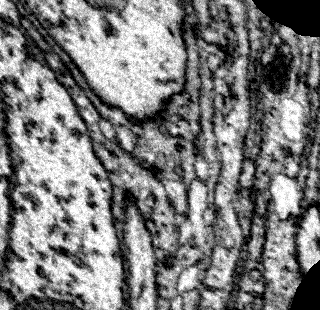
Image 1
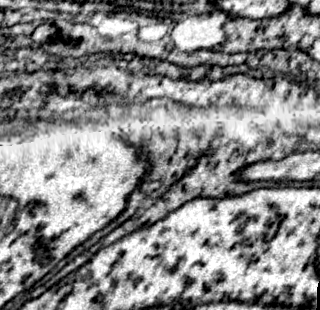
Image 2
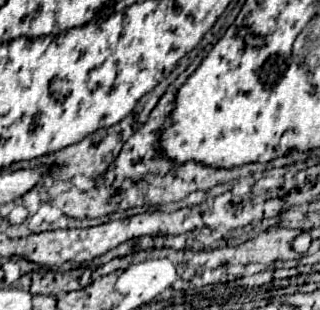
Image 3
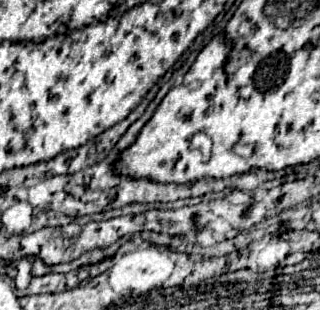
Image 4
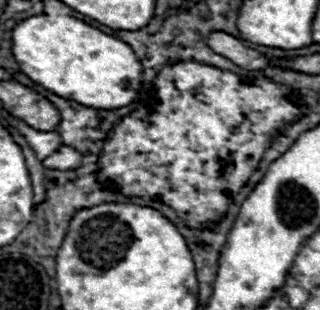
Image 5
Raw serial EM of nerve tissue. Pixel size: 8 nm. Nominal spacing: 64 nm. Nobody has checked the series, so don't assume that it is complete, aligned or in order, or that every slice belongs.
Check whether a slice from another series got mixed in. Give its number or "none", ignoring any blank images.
5

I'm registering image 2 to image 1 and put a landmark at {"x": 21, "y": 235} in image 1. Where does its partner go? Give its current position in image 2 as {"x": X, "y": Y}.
{"x": 249, "y": 290}

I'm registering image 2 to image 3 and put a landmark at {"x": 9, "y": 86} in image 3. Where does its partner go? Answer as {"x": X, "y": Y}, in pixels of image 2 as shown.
{"x": 292, "y": 261}

